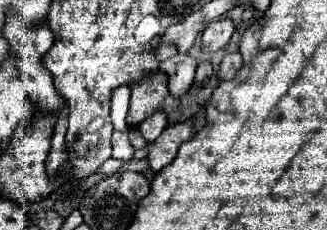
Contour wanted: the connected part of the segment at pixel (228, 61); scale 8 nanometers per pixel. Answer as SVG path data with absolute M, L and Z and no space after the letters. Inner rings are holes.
M228 53L222 63L220 63L220 69L218 69L218 77L220 79L234 79L236 71L242 67L242 57L240 53Z

